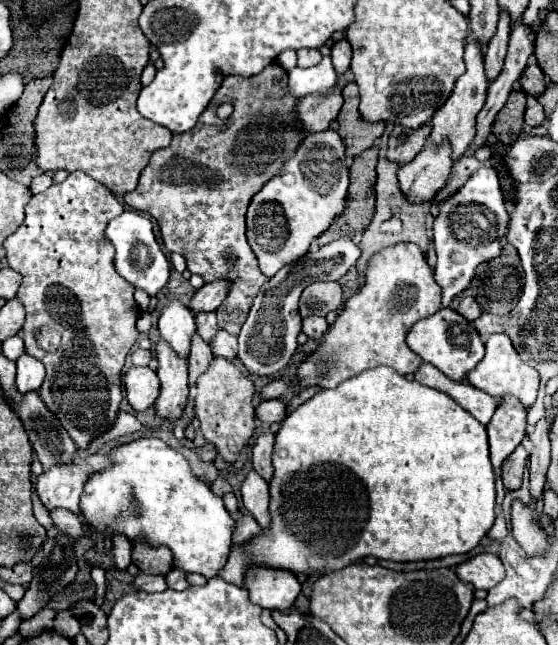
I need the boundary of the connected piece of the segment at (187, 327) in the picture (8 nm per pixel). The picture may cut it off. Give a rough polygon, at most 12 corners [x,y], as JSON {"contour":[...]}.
{"contour":[[169,298],[159,316],[161,338],[187,358],[193,312]]}

